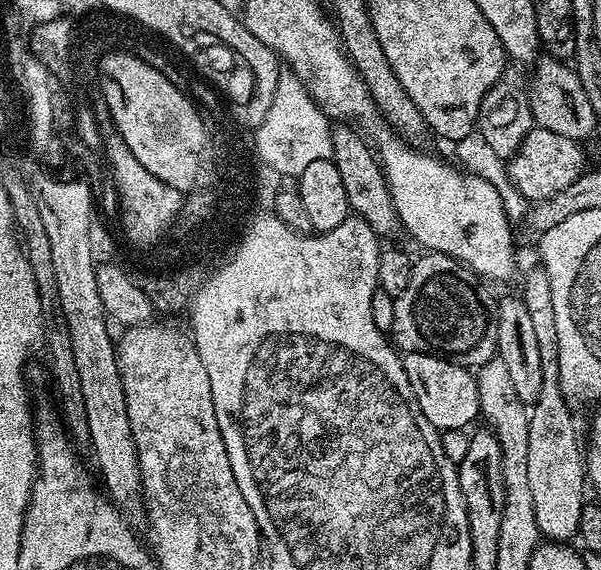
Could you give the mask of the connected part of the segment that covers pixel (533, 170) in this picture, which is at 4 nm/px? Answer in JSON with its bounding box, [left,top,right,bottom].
[506,126,585,201]

